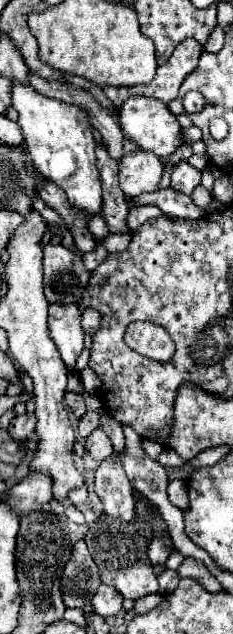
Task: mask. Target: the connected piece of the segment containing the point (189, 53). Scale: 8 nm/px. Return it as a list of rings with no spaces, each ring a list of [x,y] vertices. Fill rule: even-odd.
[[[188,38],[186,42],[180,42],[170,56],[170,60],[164,66],[156,68],[156,76],[150,84],[130,86],[130,88],[116,88],[116,86],[102,86],[108,100],[118,108],[126,98],[130,96],[152,96],[164,104],[174,100],[178,96],[178,88],[182,80],[198,66],[200,56],[200,44],[196,40]]]

